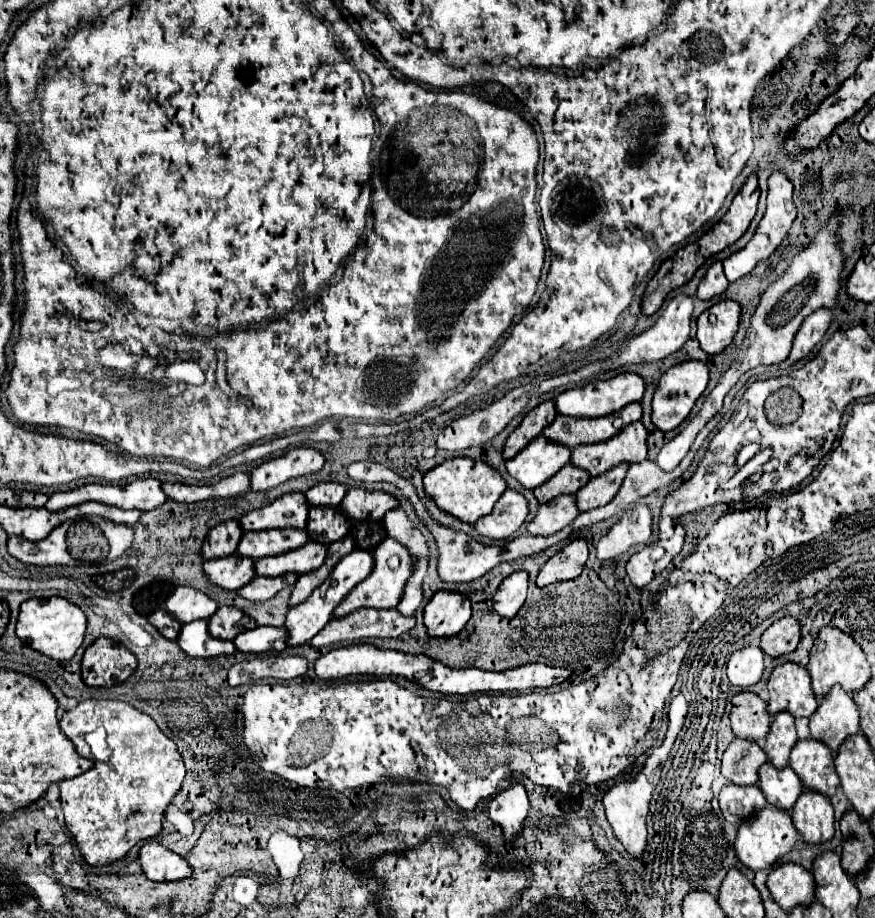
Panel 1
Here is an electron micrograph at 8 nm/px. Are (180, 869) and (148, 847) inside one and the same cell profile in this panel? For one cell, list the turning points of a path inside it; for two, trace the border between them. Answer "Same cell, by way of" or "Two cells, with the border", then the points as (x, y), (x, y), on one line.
Same cell, by way of (166, 857)

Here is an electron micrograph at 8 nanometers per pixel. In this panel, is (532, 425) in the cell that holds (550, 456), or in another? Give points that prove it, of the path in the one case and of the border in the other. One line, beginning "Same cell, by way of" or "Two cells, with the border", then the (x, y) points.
Two cells, with the border (506, 461), (514, 458), (519, 452), (523, 451), (523, 448), (526, 448), (531, 443), (531, 440), (541, 435)

